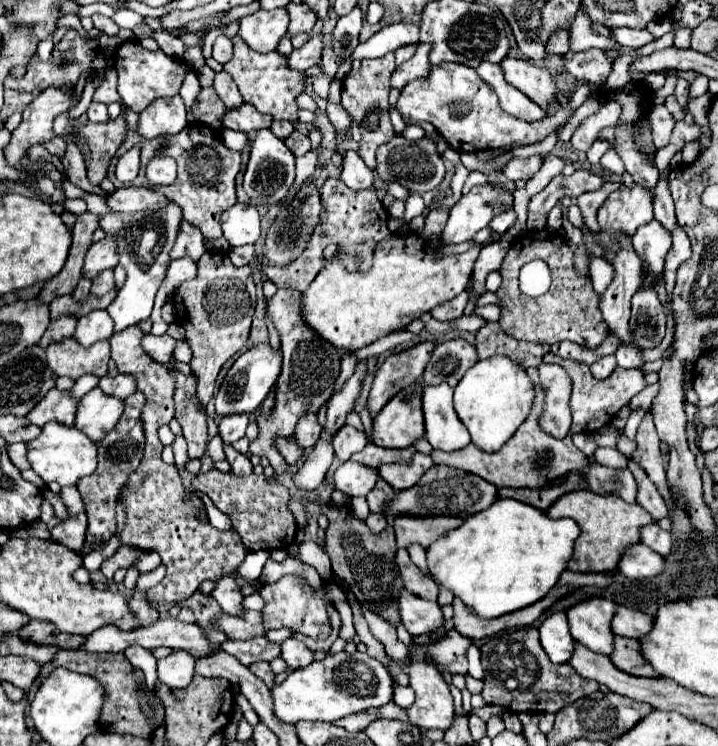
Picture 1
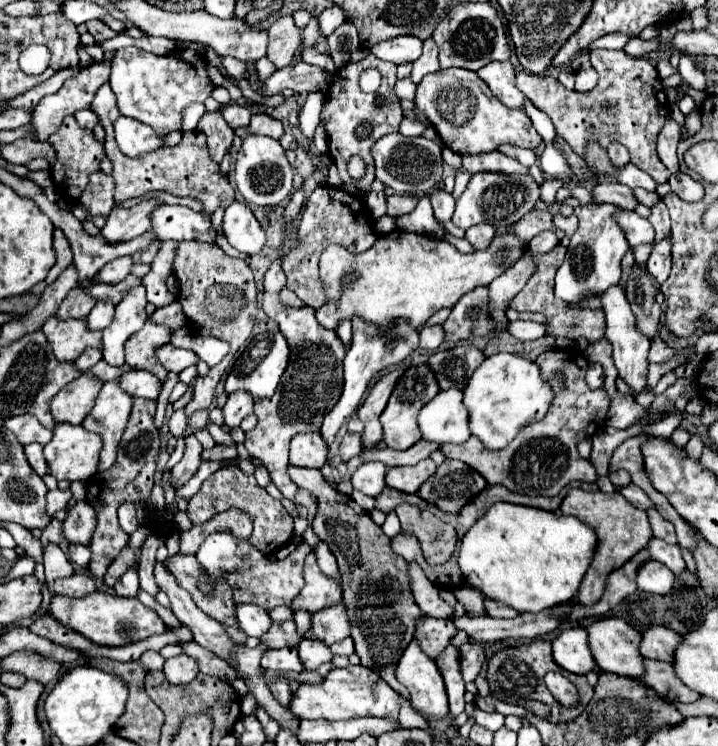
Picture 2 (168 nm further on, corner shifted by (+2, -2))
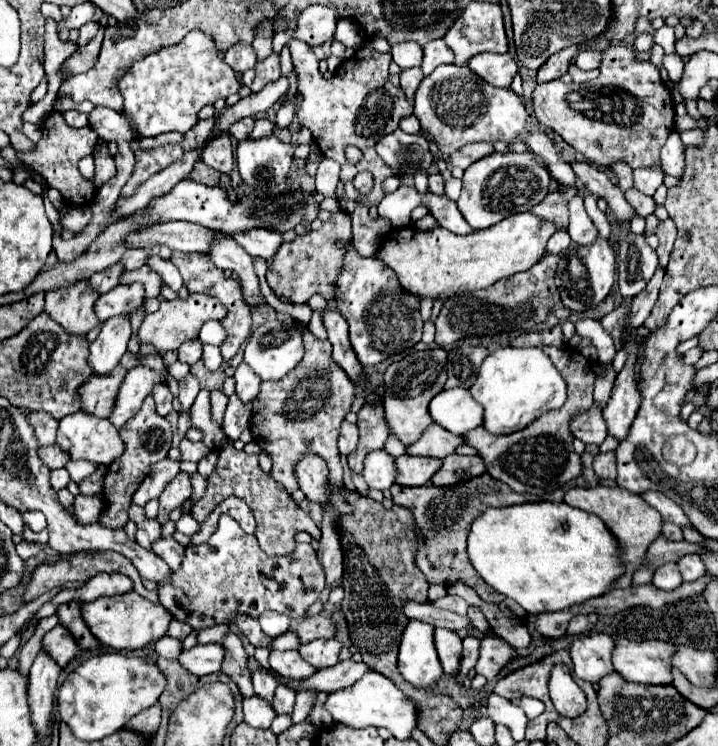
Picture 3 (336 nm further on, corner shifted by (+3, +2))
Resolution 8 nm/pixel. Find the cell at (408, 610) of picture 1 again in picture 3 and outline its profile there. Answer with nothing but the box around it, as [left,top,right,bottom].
[435,628,461,674]

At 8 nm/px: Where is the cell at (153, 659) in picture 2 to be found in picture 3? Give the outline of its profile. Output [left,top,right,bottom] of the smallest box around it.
[153,636,181,658]

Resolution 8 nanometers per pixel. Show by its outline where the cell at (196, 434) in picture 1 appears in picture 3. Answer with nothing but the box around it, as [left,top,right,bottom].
[159,472,191,524]

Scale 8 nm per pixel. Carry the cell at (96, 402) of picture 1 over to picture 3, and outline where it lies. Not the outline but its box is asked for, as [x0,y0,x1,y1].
[109,366,165,430]

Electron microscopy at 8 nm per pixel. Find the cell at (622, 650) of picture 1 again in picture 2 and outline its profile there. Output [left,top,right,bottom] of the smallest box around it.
[642,658,700,704]

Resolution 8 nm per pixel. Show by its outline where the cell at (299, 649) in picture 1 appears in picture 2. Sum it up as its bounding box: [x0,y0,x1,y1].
[298,638,332,670]

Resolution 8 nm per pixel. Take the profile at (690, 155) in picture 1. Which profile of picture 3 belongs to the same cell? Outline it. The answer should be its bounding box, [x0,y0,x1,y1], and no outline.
[661,130,683,176]

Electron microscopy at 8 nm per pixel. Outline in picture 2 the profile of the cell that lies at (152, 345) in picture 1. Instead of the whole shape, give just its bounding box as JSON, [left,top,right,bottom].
[158,346,200,372]

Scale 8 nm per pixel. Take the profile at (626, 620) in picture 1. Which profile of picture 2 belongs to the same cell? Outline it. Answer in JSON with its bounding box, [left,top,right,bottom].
[642,626,682,662]

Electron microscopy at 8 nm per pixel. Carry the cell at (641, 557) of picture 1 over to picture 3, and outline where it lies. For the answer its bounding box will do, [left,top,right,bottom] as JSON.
[653,562,683,592]

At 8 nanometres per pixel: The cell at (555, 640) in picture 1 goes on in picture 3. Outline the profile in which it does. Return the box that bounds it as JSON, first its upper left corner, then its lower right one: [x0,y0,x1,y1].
[569,634,613,682]

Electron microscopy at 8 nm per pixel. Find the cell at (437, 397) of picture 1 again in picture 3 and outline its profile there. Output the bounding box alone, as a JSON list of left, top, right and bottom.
[429,388,483,436]

